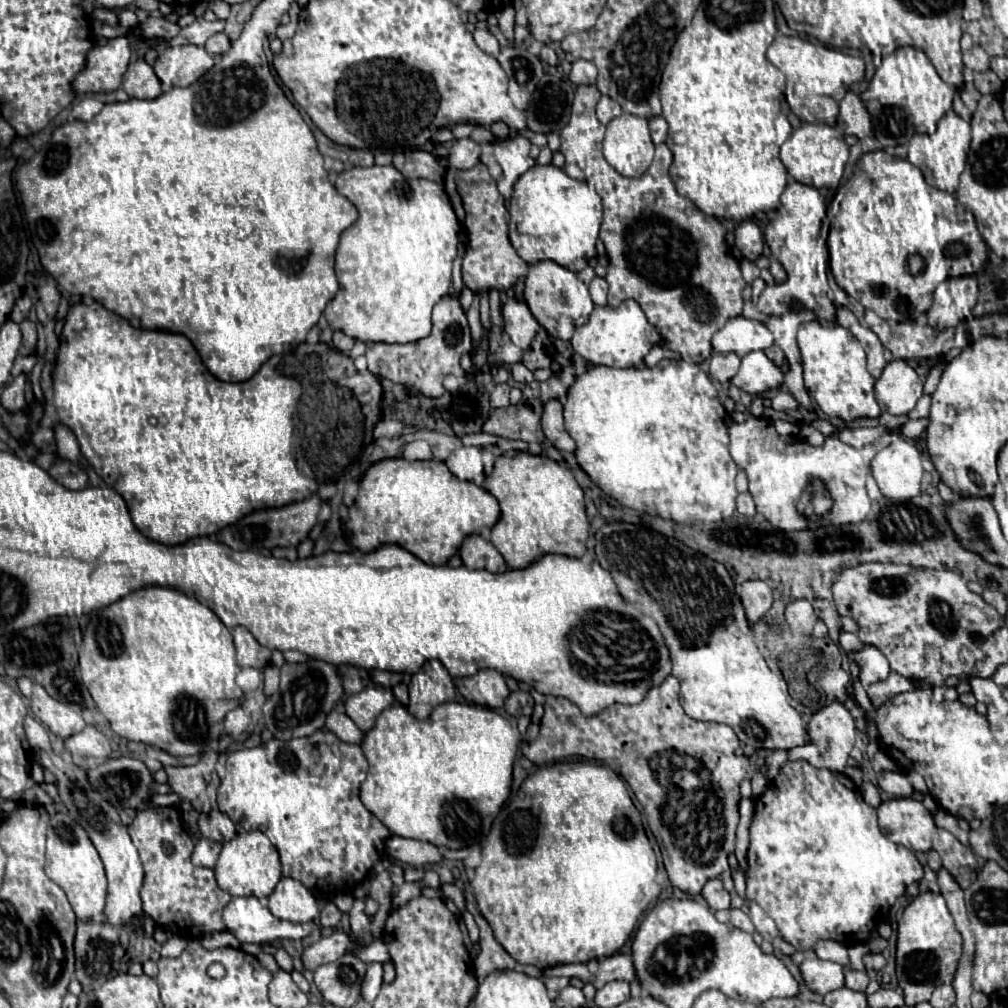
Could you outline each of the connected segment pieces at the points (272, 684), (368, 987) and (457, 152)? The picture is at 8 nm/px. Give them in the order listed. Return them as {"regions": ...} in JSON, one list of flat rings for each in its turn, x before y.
{"regions":[[[267,666,267,668,263,670,263,674,265,674,265,688,263,688,263,692,265,692,267,696,271,696,271,694,277,692,277,688,279,688,279,668]],[[367,964,367,974,363,978,363,984,361,984,361,996,367,1000,367,1002,373,1002,379,994,379,988,381,988,381,976,383,976,383,968,381,964]],[[463,138,449,148,449,164,457,170,475,168,479,164,479,154,481,154,479,144,473,142,471,138]]]}

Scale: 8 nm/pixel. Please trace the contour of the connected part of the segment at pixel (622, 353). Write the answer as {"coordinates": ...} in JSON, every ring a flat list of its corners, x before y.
{"coordinates":[[623,300,617,308,605,306,595,308,593,316,577,332,573,332,571,346,575,354,583,356,587,362,595,366,609,366,609,368,635,368,643,362,643,356,651,350,651,346,659,344,657,330,647,322,641,306,635,300]]}

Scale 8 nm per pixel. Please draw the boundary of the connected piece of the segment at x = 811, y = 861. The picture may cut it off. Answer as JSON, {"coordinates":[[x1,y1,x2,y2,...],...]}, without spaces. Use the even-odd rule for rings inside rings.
{"coordinates":[[793,760,781,766,767,792,755,800,747,860,745,896,773,922,777,918,777,928,785,942,803,952,811,950,819,940,835,940,847,948,865,944,875,912,889,910,905,894,909,884,923,878,923,868,915,854,893,844,881,832,875,808,863,800,861,790,845,774,813,768,805,760]]}

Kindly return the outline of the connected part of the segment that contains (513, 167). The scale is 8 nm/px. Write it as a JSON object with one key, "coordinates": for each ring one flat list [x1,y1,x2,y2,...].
{"coordinates":[[515,136,503,144,487,144,483,152,493,156,501,166,501,178,497,180,497,188,505,200,511,200,513,186,523,172,535,166,535,160,529,156,531,142,525,136]]}

